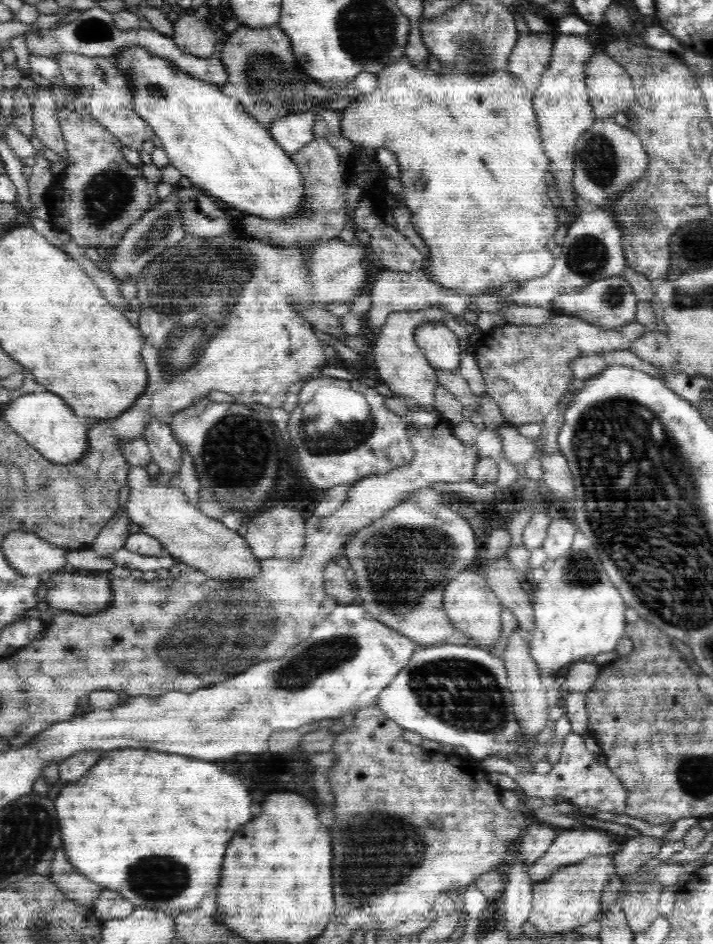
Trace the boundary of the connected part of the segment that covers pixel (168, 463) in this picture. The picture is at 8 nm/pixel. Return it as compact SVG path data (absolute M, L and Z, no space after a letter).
M157 418L146 420L144 438L151 451L151 459L154 459L161 474L171 474L178 477L182 468L183 449L176 442L168 422Z

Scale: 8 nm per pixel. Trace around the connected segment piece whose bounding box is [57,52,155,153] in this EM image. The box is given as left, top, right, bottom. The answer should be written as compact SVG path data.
M60 54L57 59L67 86L71 88L76 98L84 104L87 113L99 122L109 133L129 149L142 151L142 144L154 138L148 122L141 120L133 112L131 90L127 80L115 68L115 60L109 57L91 57L83 54Z

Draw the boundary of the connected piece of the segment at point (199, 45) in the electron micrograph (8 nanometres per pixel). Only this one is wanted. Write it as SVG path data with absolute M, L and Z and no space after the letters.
M187 11L173 22L173 41L185 53L208 58L219 42L215 26L203 12Z

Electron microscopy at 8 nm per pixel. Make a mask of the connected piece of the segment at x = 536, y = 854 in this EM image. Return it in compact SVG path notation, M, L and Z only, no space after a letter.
M530 820L520 842L518 855L524 863L534 864L538 858L548 852L548 846L554 842L556 832L554 827Z

